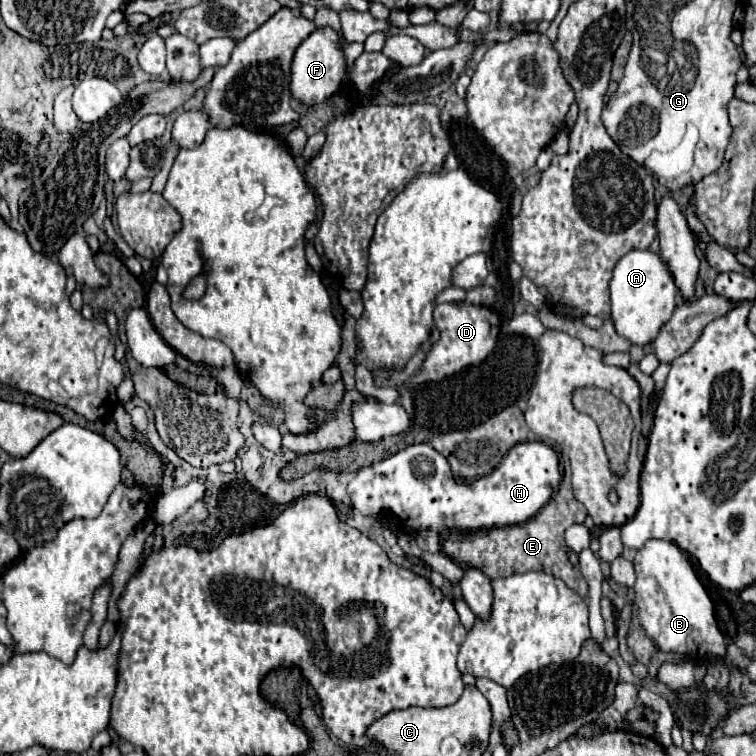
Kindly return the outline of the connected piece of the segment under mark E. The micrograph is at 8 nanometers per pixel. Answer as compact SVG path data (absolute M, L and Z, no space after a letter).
M565 468L563 482L559 492L553 494L551 502L545 504L531 520L515 526L503 526L503 528L491 528L487 534L479 536L467 536L463 540L447 540L443 544L443 552L453 558L459 564L467 564L467 568L479 568L481 572L487 572L491 578L501 578L501 576L511 576L511 574L521 574L521 572L531 572L531 570L543 570L547 574L553 574L561 578L571 590L575 590L579 596L587 596L587 582L581 576L579 568L573 566L569 560L569 548L563 542L563 532L571 524L581 524L587 516L587 510L579 500L575 500L571 492L571 478L569 470Z

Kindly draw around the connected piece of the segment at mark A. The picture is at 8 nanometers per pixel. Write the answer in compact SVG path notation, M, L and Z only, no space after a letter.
M631 250L629 254L625 254L613 270L609 292L611 320L615 324L617 334L637 346L645 346L655 340L677 306L675 280L669 274L661 256L653 254L651 250Z

